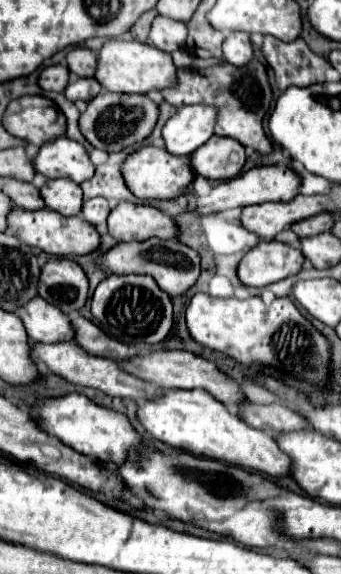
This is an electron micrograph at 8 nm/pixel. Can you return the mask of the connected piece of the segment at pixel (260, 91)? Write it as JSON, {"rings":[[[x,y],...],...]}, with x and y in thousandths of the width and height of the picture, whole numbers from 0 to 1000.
{"rings":[[[745,106],[721,117],[645,113],[610,120],[522,120],[522,148],[475,159],[481,172],[510,186],[598,179],[633,183],[645,190],[645,204],[633,214],[633,235],[680,239],[704,246],[716,256],[739,256],[757,267],[792,267],[798,249],[774,232],[768,211],[798,179],[798,155],[786,145],[780,120],[762,106]]]}

